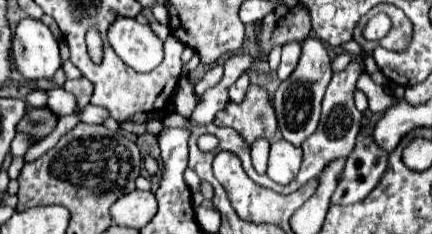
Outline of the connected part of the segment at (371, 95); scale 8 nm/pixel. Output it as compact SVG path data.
M366 72L359 78L356 86L357 90L363 90L365 96L369 98L369 110L371 110L373 114L377 114L377 112L385 112L385 110L389 108L389 104L395 102L395 96L385 94L385 90L371 80L371 77Z

